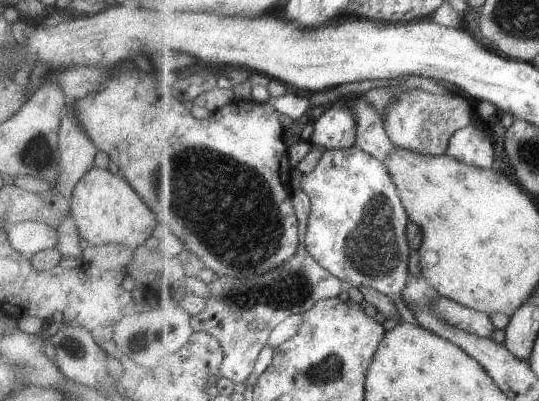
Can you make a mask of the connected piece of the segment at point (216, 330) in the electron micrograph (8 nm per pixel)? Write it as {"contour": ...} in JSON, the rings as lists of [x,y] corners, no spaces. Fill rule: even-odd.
{"contour":[[[295,189],[292,203],[299,217],[300,247],[294,257],[290,257],[284,265],[264,273],[260,277],[234,277],[217,276],[209,284],[207,297],[208,309],[200,315],[193,316],[192,327],[195,331],[206,332],[220,340],[224,349],[224,361],[220,367],[220,375],[234,383],[245,384],[246,379],[254,373],[258,355],[266,347],[272,331],[294,313],[304,314],[312,309],[322,299],[338,297],[346,288],[339,277],[332,275],[328,269],[320,265],[315,257],[308,251],[306,245],[307,227],[312,213],[312,201],[303,189]]]}

